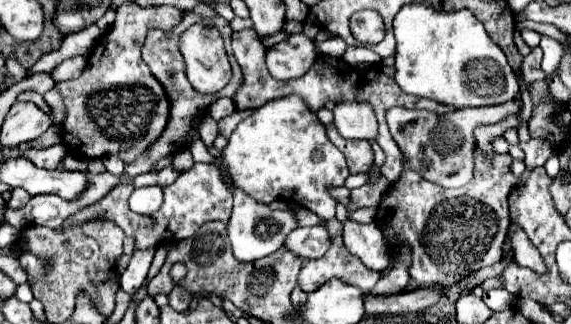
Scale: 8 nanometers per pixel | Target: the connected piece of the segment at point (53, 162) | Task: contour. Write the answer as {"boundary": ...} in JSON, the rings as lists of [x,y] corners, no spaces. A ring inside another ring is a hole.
{"boundary":[[[61,143],[53,145],[53,147],[29,147],[27,151],[23,151],[23,155],[33,161],[37,167],[45,167],[45,169],[57,169],[59,161],[65,157],[65,147]]]}

